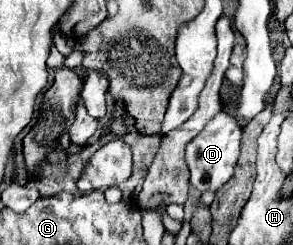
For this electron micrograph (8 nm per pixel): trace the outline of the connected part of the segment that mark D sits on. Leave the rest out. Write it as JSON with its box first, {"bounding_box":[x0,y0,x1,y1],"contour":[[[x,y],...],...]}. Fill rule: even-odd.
{"bounding_box":[185,103,243,191],"contour":[[[221,103],[221,111],[203,127],[203,131],[199,135],[195,135],[187,149],[185,149],[185,161],[191,173],[191,185],[199,191],[217,191],[221,185],[225,185],[237,165],[237,157],[239,157],[239,147],[241,147],[241,131],[243,127],[239,125],[239,121],[227,113],[225,103]]]}

